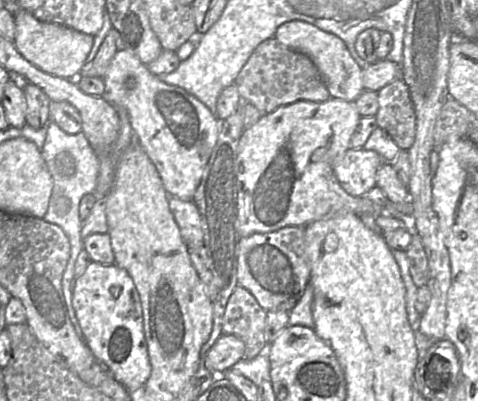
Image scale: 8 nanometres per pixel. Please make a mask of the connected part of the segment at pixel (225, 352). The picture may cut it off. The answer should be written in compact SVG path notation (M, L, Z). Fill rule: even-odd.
M222 334L208 350L205 367L214 375L222 375L243 358L245 345L232 334Z

